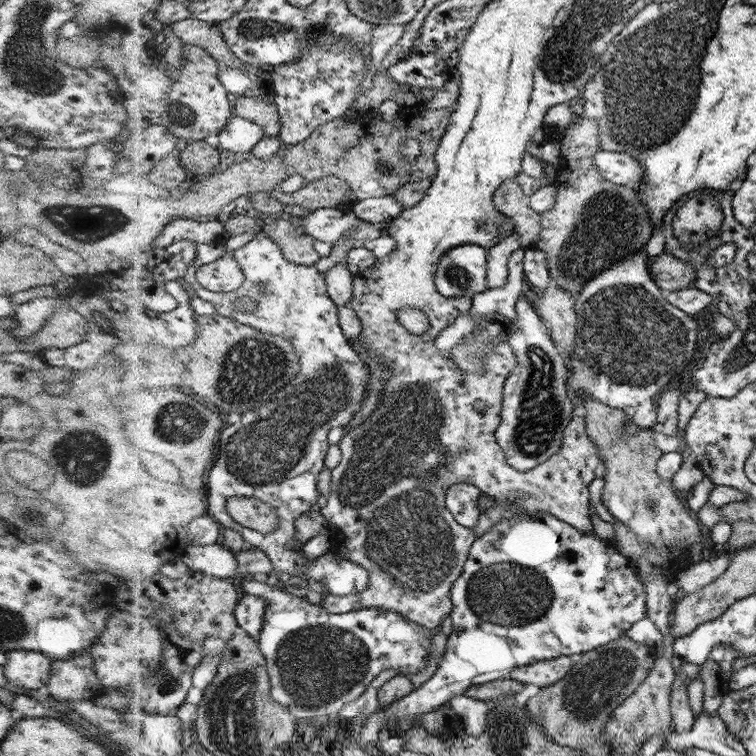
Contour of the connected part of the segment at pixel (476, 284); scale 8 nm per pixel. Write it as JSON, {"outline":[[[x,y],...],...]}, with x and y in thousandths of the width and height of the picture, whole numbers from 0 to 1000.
{"outline":[[[630,323],[602,325],[587,333],[578,361],[575,380],[594,396],[626,396],[628,389],[643,384],[643,333]]]}

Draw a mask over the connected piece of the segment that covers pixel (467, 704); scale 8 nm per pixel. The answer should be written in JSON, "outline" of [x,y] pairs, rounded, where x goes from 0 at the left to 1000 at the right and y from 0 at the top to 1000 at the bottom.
{"outline":[[[612,917],[604,918],[590,931],[598,934],[598,939],[614,951],[616,968],[622,974],[636,974],[642,970],[648,940],[642,927],[619,923]]]}

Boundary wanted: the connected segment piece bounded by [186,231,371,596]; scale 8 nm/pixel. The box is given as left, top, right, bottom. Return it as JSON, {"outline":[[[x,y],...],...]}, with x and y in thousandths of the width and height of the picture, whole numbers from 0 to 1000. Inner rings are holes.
{"outline":[[[344,307],[321,328],[312,329],[307,337],[299,336],[296,321],[302,315],[292,315],[282,320],[261,320],[263,325],[262,341],[247,360],[246,370],[254,377],[261,389],[284,405],[291,417],[308,421],[320,429],[329,429],[351,440],[373,443],[385,450],[399,475],[401,488],[396,500],[389,501],[364,529],[341,542],[332,542],[320,549],[319,557],[302,562],[294,573],[288,587],[288,606],[276,624],[276,680],[283,683],[296,698],[310,700],[321,705],[333,725],[349,728],[360,739],[360,746],[368,758],[381,758],[393,769],[406,763],[409,769],[430,770],[438,786],[458,788],[481,783],[491,774],[491,757],[476,747],[463,743],[439,728],[421,738],[418,743],[409,743],[403,725],[397,725],[396,704],[392,690],[402,680],[411,679],[415,667],[421,665],[423,648],[421,635],[423,624],[431,619],[431,604],[438,591],[434,574],[442,566],[460,563],[468,550],[479,542],[484,532],[484,508],[489,503],[489,487],[476,474],[474,463],[468,463],[466,452],[455,442],[447,415],[447,402],[438,393],[433,376],[433,360],[462,341],[463,333],[472,327],[472,320],[460,313],[447,319],[435,340],[425,340],[415,352],[405,352],[384,347],[374,335],[374,328],[352,307]],[[335,394],[344,401],[341,410],[319,413],[311,407],[315,396]],[[312,657],[335,657],[360,667],[370,683],[370,698],[360,706],[344,706],[317,694],[303,677],[307,660]]]}

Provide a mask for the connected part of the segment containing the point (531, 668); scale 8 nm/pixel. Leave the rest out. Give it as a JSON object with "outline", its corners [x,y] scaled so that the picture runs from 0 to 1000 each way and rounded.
{"outline":[[[738,869],[729,873],[708,876],[680,886],[673,897],[690,905],[708,905],[714,910],[728,907],[743,899],[757,886],[757,869]]]}

